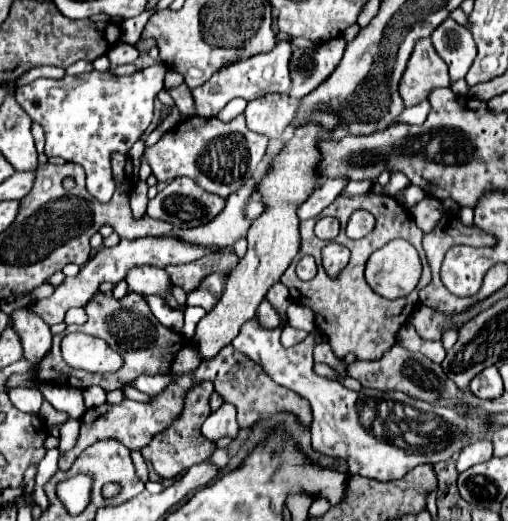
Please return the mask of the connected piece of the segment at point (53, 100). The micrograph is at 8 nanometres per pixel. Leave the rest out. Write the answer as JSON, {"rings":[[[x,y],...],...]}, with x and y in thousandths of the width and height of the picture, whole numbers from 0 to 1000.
{"rings":[[[305,123],[285,131],[281,138],[266,138],[262,146],[226,146],[219,134],[191,138],[179,134],[159,146],[128,146],[120,154],[73,150],[53,165],[33,169],[33,196],[61,223],[61,230],[77,234],[89,250],[89,296],[120,299],[136,311],[159,315],[171,334],[171,365],[195,384],[215,388],[226,369],[226,349],[219,334],[219,299],[226,292],[250,296],[254,284],[281,261],[289,242],[301,230],[301,192],[321,173],[321,146],[329,138],[325,123]]]}

